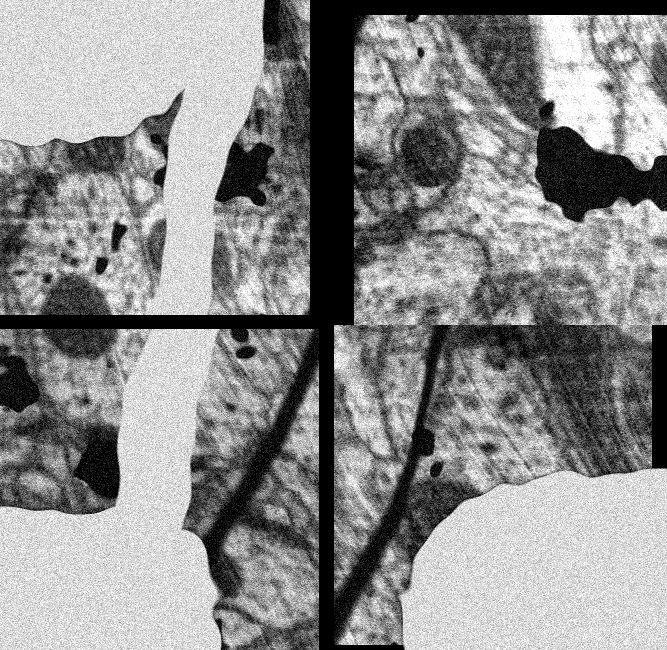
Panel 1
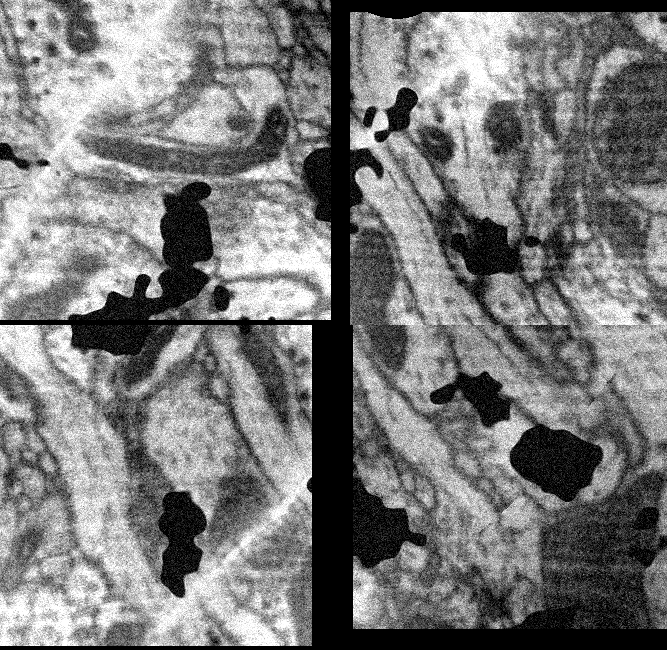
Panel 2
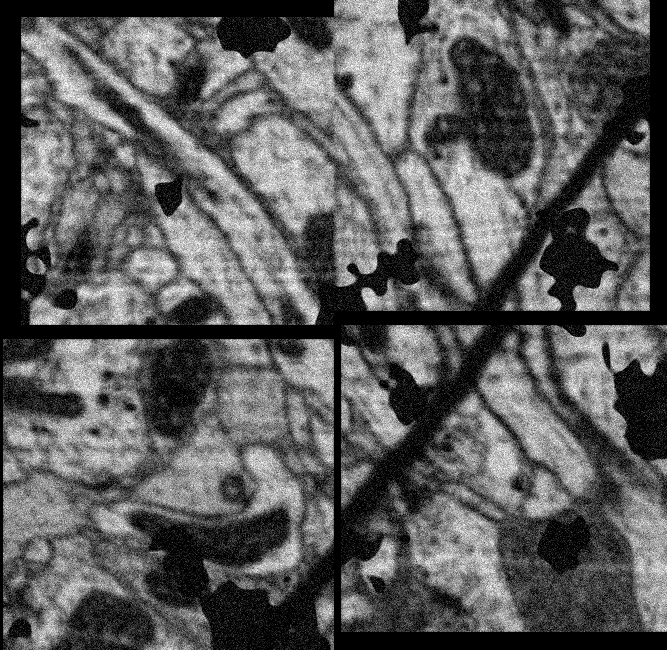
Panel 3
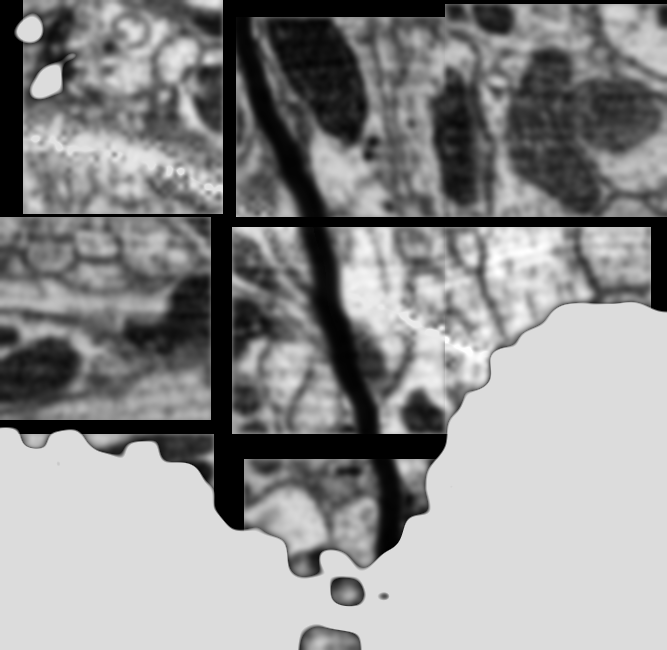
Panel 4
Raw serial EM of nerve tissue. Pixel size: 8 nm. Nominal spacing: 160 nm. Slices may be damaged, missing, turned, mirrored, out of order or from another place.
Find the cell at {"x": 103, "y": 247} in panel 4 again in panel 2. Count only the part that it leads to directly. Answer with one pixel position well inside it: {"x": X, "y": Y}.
{"x": 85, "y": 586}

